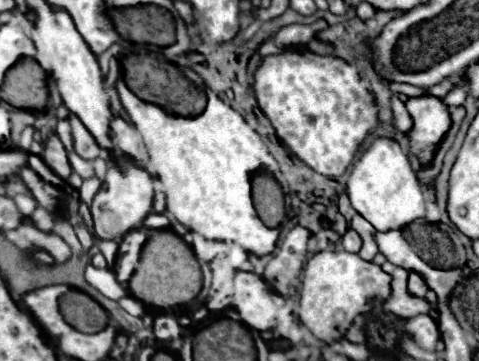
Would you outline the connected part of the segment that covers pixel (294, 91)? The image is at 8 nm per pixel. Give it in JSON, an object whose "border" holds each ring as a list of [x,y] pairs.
{"border":[[[284,51],[280,55],[264,57],[264,63],[258,67],[254,77],[256,77],[254,91],[258,105],[274,125],[280,141],[298,159],[302,159],[316,173],[322,173],[326,177],[336,177],[346,171],[346,167],[352,163],[358,151],[358,145],[370,131],[374,131],[378,123],[378,107],[374,103],[374,95],[366,89],[362,75],[342,59],[320,57],[308,51]]]}

